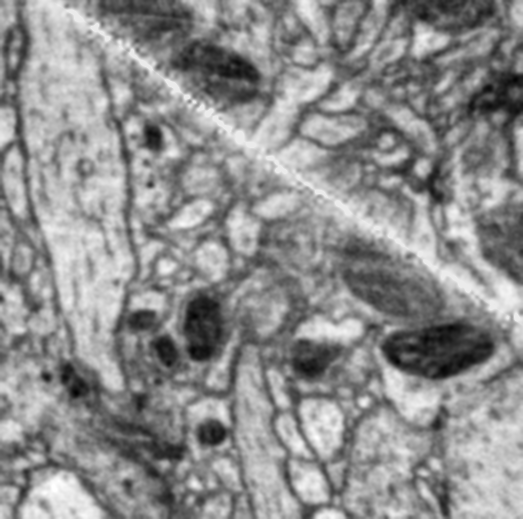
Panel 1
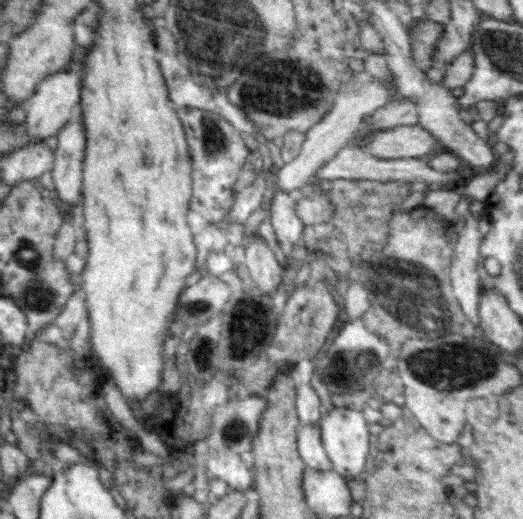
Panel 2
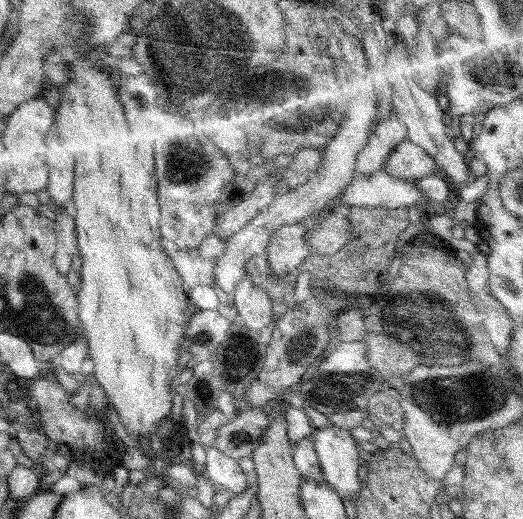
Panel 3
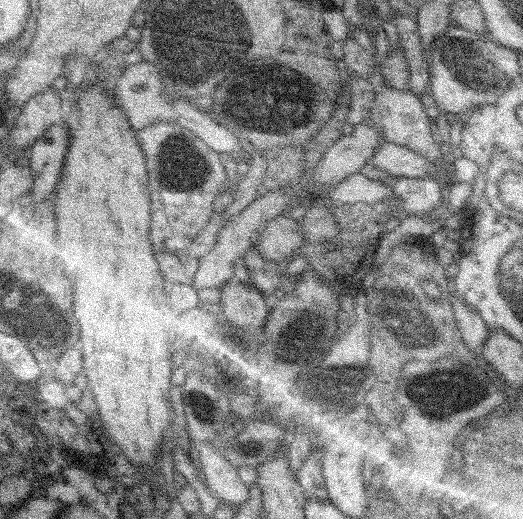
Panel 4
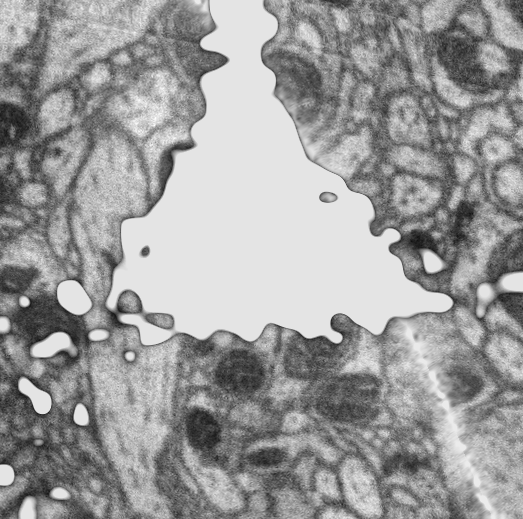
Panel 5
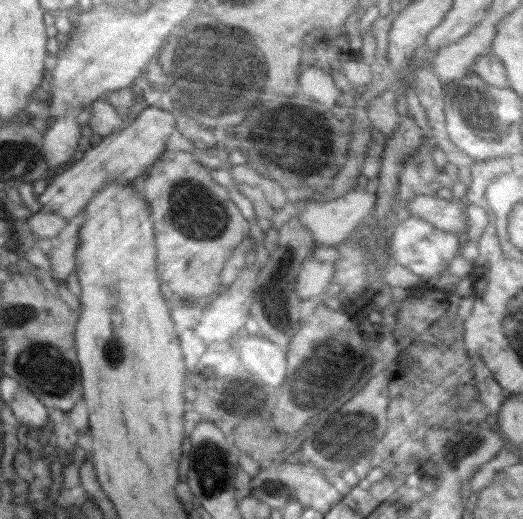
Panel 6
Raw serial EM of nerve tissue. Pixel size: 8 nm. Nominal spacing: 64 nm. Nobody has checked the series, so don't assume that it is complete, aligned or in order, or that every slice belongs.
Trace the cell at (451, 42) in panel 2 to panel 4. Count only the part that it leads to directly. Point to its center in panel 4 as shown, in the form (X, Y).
(435, 16)

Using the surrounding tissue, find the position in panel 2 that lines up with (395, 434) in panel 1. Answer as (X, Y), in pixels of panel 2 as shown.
(420, 442)

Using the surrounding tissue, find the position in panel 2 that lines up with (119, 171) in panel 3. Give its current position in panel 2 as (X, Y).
(144, 153)

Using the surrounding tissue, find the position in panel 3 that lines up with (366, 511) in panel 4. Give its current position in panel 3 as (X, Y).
(362, 501)

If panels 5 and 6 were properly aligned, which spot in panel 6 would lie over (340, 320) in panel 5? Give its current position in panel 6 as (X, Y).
(348, 352)

